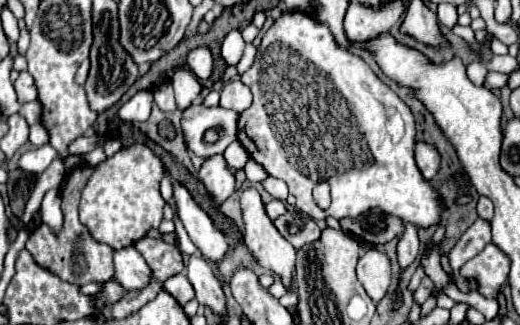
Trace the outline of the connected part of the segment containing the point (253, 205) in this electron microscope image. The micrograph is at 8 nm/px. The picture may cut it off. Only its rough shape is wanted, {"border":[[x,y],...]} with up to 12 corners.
{"border":[[256,188],[240,196],[244,246],[292,290],[296,250],[274,228]]}

